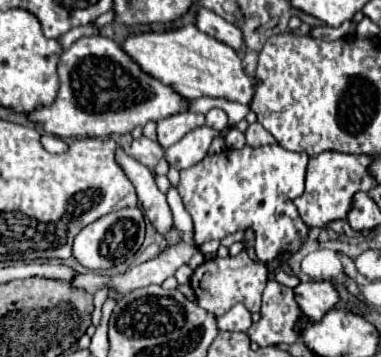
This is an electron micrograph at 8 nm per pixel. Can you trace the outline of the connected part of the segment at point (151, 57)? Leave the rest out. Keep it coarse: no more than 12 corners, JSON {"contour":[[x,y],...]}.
{"contour":[[194,24],[134,34],[126,54],[186,98],[250,104],[256,78]]}

